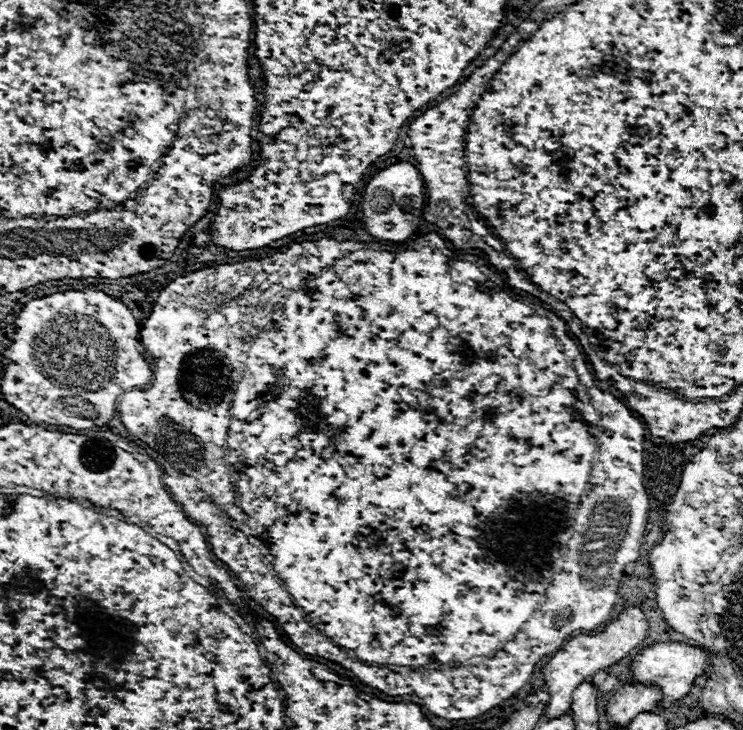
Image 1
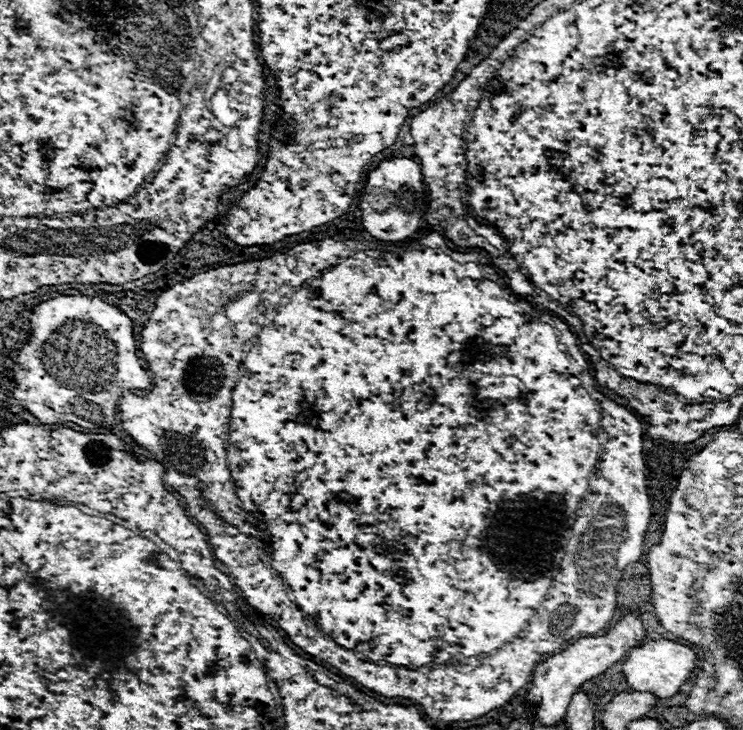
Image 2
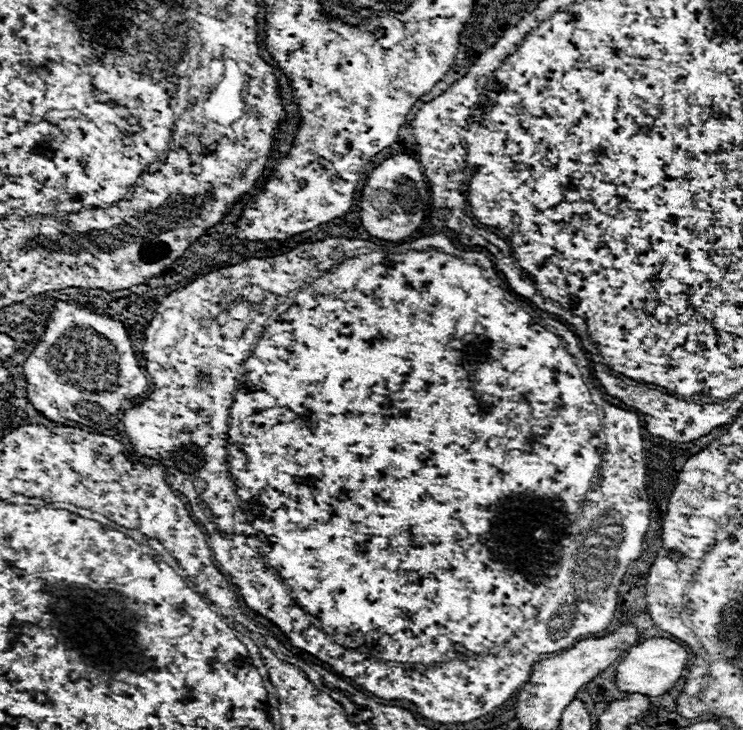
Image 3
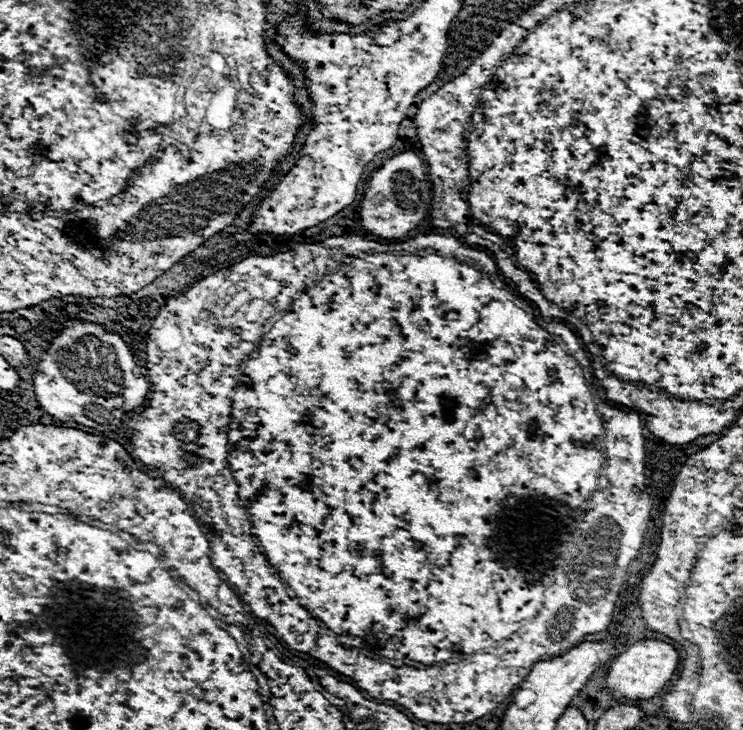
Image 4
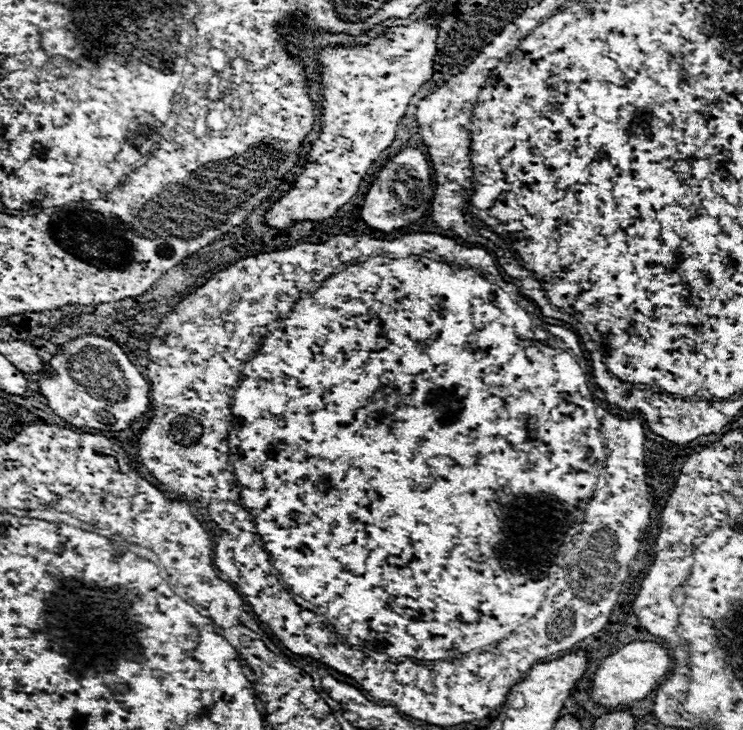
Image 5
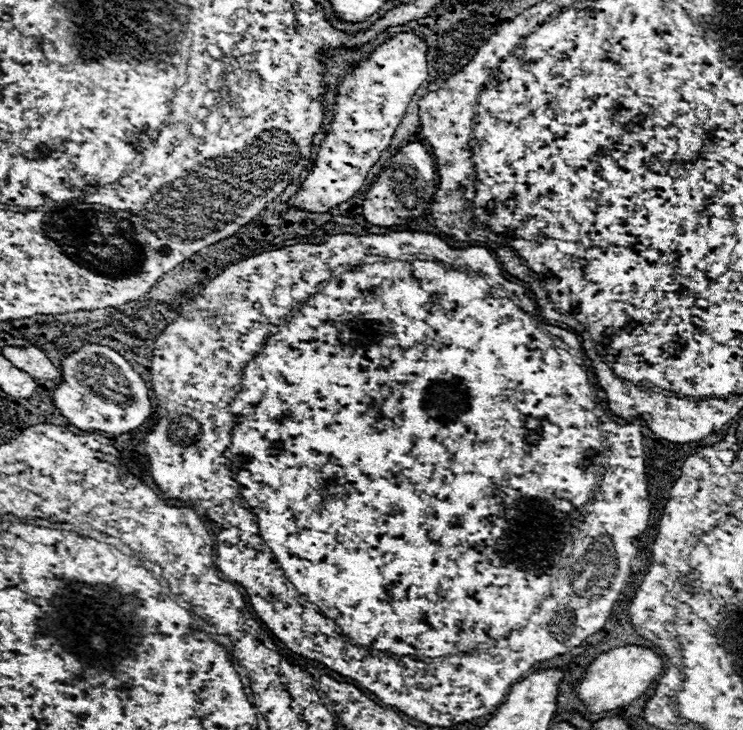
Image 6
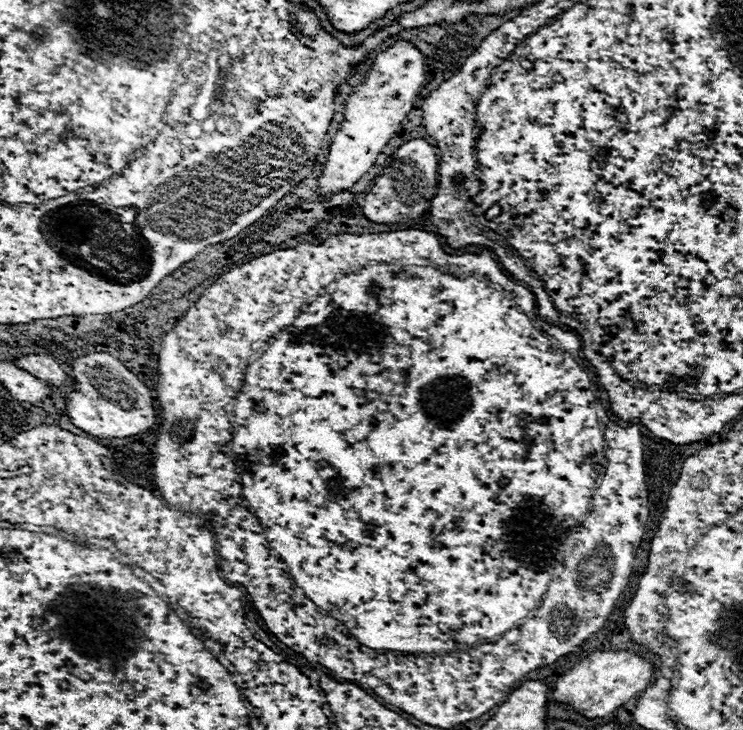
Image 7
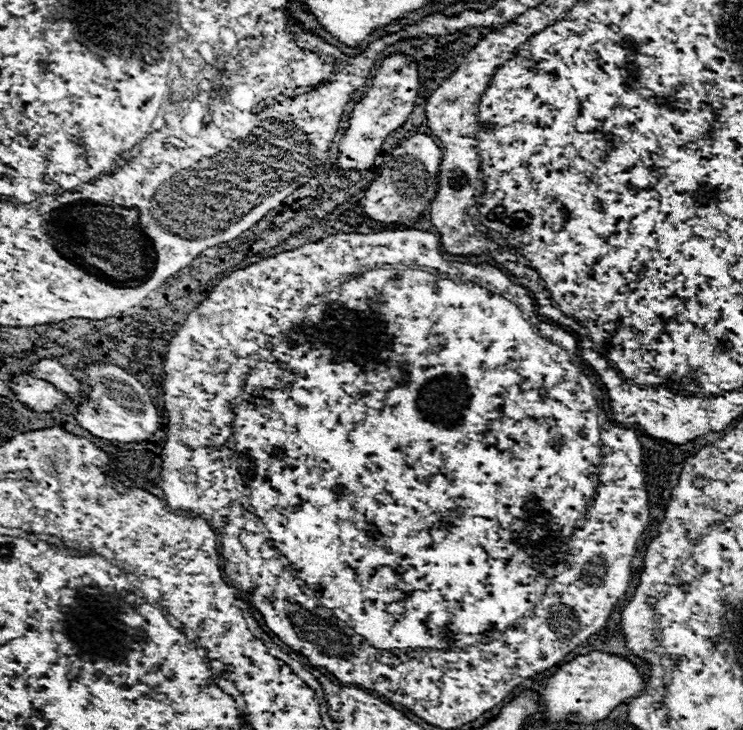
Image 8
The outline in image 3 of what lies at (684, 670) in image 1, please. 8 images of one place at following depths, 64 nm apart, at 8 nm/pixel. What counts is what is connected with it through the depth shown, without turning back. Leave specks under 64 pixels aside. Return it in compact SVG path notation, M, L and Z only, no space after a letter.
M648 638L644 642L638 642L630 646L626 654L618 660L616 688L626 694L646 694L648 698L662 696L674 686L674 682L680 680L688 658L690 654L686 652L686 648L668 638Z

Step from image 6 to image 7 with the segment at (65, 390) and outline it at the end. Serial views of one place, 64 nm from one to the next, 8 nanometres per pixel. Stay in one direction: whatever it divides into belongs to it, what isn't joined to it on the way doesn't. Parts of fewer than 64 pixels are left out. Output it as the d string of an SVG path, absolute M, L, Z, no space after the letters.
M94 352L72 362L74 390L66 402L66 414L80 430L98 438L130 438L146 434L156 424L150 390L112 354Z

